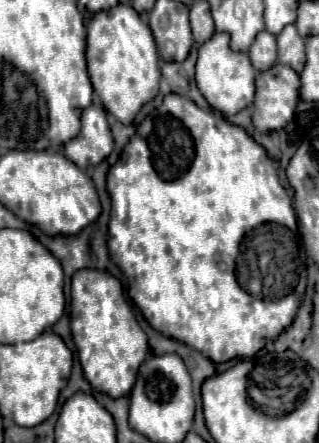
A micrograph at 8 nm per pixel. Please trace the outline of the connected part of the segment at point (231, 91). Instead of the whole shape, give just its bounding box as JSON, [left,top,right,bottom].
[195,32,255,116]

